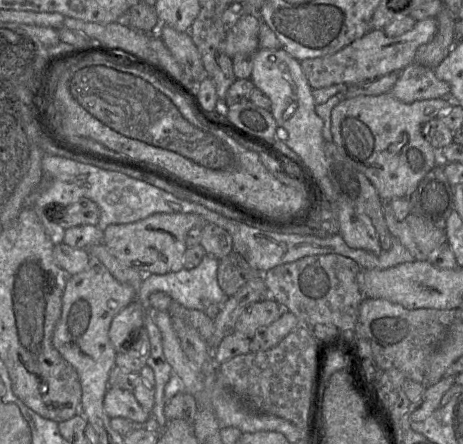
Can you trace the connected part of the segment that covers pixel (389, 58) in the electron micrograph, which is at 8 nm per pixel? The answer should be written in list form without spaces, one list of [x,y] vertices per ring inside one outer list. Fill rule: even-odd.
[[[436,17],[417,21],[410,31],[397,37],[387,36],[382,29],[371,29],[363,37],[341,50],[330,55],[305,59],[301,61],[301,66],[312,89],[336,84],[349,86],[361,84],[393,72],[400,73],[415,62],[415,54],[419,46],[431,41],[436,32]]]

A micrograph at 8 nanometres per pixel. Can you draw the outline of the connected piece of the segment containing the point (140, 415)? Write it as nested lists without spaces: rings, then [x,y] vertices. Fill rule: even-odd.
[[[109,386],[104,395],[103,409],[112,417],[123,417],[135,424],[148,420],[150,414],[137,401],[132,391]]]

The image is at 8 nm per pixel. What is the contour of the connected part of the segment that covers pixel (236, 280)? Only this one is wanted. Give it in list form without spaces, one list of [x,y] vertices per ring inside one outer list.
[[[234,251],[219,259],[218,284],[226,297],[235,294],[249,280],[252,271],[246,259]]]

